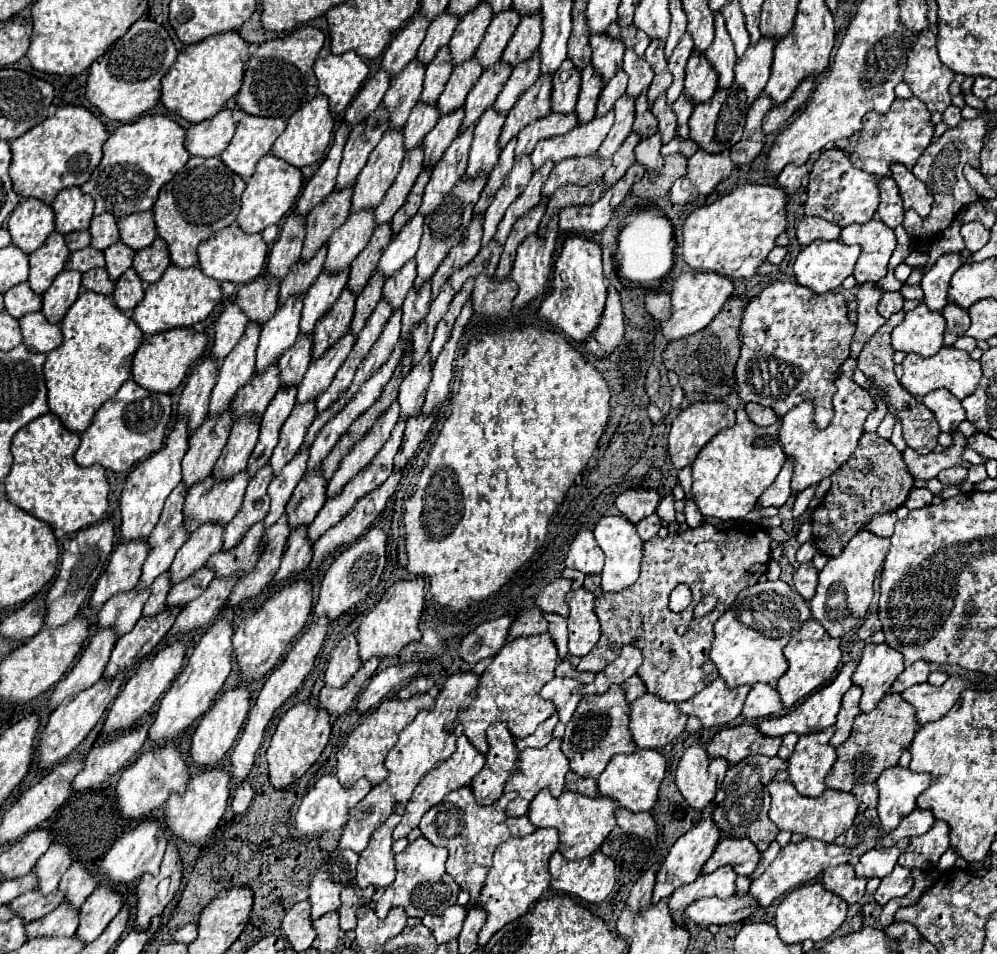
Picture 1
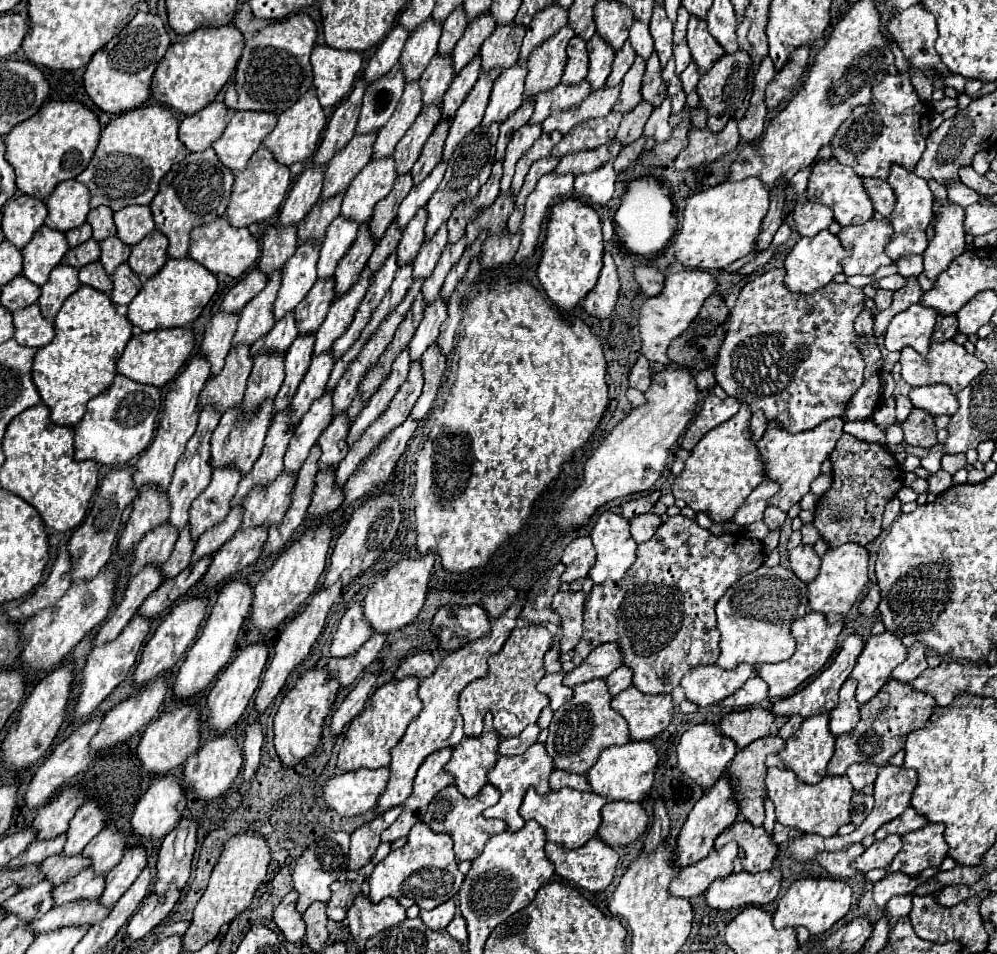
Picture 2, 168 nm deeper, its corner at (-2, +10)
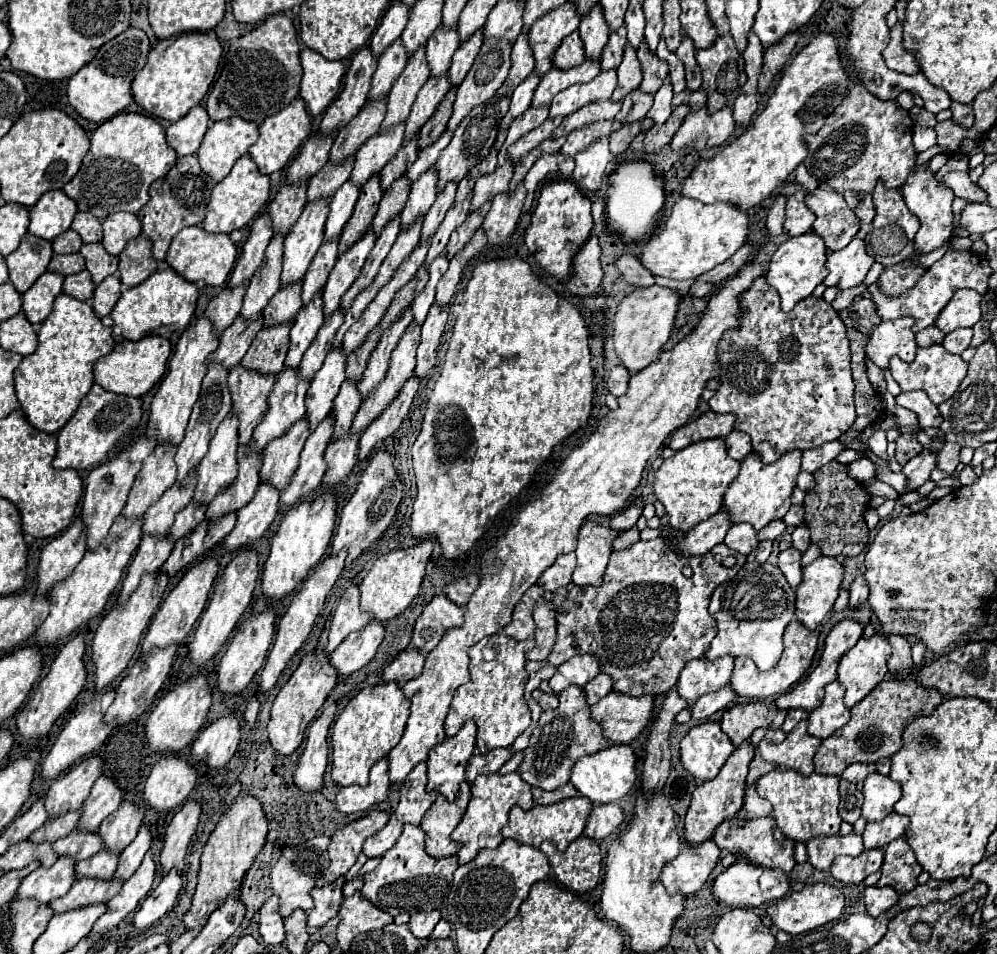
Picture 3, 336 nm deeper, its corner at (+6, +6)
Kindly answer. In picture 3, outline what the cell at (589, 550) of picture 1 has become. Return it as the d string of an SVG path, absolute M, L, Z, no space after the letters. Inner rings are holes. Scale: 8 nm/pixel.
M574 553L558 555L558 559L554 561L554 565L542 573L542 579L538 579L538 583L546 591L556 591L558 587L570 585L572 583L572 571L574 571L574 567L576 567L576 555Z

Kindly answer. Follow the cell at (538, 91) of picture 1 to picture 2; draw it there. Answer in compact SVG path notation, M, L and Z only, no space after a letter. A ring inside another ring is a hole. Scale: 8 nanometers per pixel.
M568 25L554 35L554 39L546 39L542 47L536 47L528 59L528 77L526 77L526 97L534 97L540 91L552 89L560 83L562 71L566 67L566 45L574 37L574 29Z

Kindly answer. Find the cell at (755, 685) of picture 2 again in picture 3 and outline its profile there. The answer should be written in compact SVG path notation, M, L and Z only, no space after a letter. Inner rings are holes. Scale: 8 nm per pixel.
M722 687L710 695L702 695L702 699L698 699L694 705L690 705L692 719L700 719L700 721L708 719L716 711L726 709L726 705L734 703L736 699L738 699L738 695L734 691L730 691L730 687Z

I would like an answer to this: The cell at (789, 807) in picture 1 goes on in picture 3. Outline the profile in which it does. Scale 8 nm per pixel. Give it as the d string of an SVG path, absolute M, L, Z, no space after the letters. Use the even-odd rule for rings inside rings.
M770 771L758 779L758 795L772 803L772 819L778 823L780 831L792 841L810 841L814 837L830 837L840 831L838 815L838 785L840 779L832 775L812 773L804 777L796 771Z

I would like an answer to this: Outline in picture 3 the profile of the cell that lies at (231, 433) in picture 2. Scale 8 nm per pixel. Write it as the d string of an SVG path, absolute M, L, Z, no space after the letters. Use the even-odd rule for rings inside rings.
M240 365L230 371L228 389L232 395L232 415L238 419L238 445L246 445L252 439L254 427L266 413L274 381L270 375L250 375Z

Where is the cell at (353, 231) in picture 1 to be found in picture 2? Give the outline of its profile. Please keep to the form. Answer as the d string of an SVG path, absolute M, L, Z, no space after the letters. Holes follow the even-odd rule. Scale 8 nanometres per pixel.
M394 157L380 161L372 159L350 183L342 203L342 215L356 223L368 221L376 203L390 193L394 179Z

